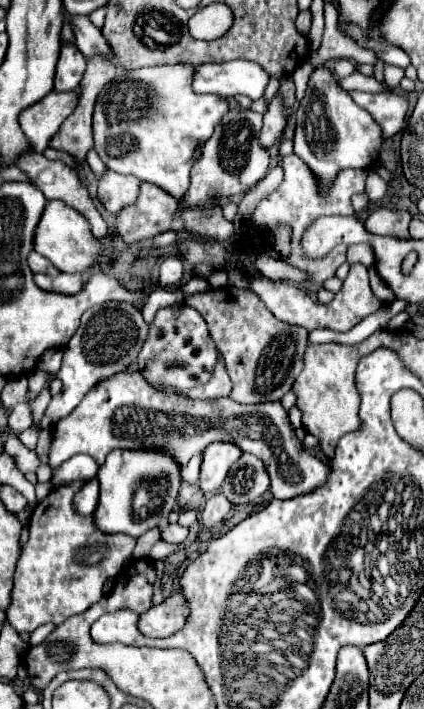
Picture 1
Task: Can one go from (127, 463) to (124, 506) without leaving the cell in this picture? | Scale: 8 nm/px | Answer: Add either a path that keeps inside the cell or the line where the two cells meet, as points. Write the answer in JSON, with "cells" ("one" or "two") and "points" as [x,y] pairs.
{"cells":"one","points":[[123,485]]}

